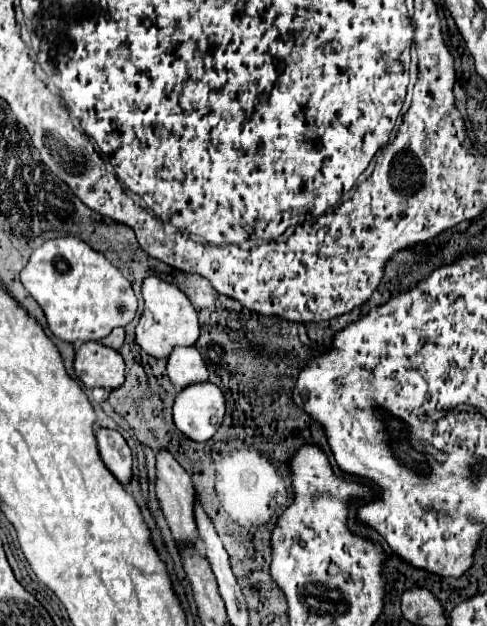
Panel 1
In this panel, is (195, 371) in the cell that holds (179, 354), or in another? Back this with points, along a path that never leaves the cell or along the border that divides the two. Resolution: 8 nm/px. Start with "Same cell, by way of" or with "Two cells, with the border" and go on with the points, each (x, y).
Same cell, by way of (184, 366)

